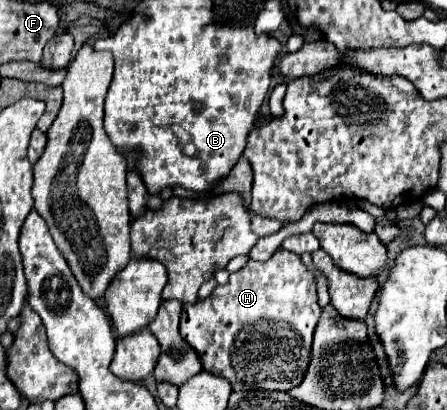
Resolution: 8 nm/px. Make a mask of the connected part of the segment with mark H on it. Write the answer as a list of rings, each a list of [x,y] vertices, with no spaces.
[[[280,247],[268,261],[250,259],[240,271],[230,273],[228,283],[218,285],[210,297],[196,301],[196,305],[184,305],[180,333],[200,353],[204,371],[226,379],[234,391],[288,391],[300,383],[308,367],[312,333],[320,313],[314,275],[302,265],[300,255]]]

